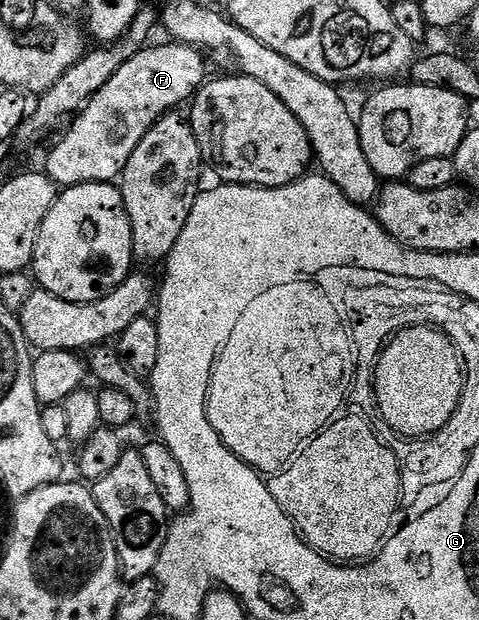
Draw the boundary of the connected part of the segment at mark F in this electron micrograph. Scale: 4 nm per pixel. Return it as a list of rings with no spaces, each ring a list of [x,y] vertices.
[[[177,41],[165,42],[159,47],[147,45],[140,53],[136,53],[136,57],[124,61],[124,65],[120,65],[120,69],[112,73],[112,81],[108,81],[108,85],[104,85],[104,89],[100,89],[100,93],[96,93],[96,97],[92,97],[61,132],[62,140],[51,149],[50,156],[46,159],[46,167],[44,166],[45,175],[53,183],[57,183],[59,188],[65,189],[85,183],[114,183],[121,176],[124,165],[128,165],[128,157],[136,153],[136,145],[144,141],[154,122],[171,109],[178,109],[182,102],[185,104],[193,100],[202,84],[207,82],[207,56],[199,48]]]

